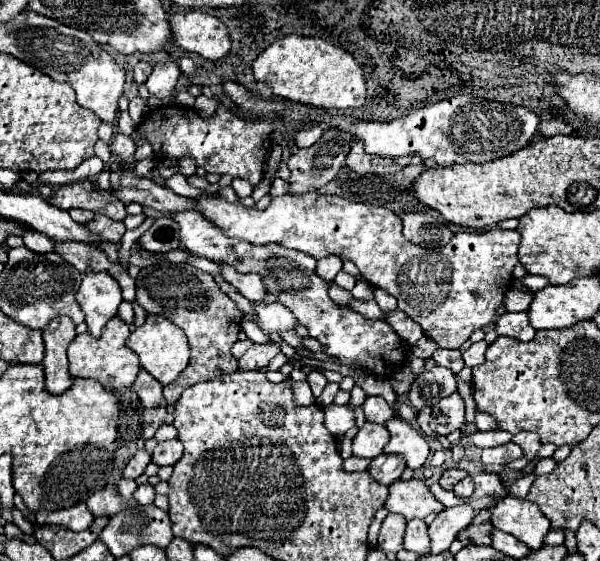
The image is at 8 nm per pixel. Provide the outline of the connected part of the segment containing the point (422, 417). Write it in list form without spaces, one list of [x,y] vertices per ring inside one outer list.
[[[425,406],[418,412],[417,415],[417,422],[420,426],[421,432],[422,434],[427,436],[434,435],[434,432],[431,430],[429,426],[431,412],[432,412],[432,408]]]

